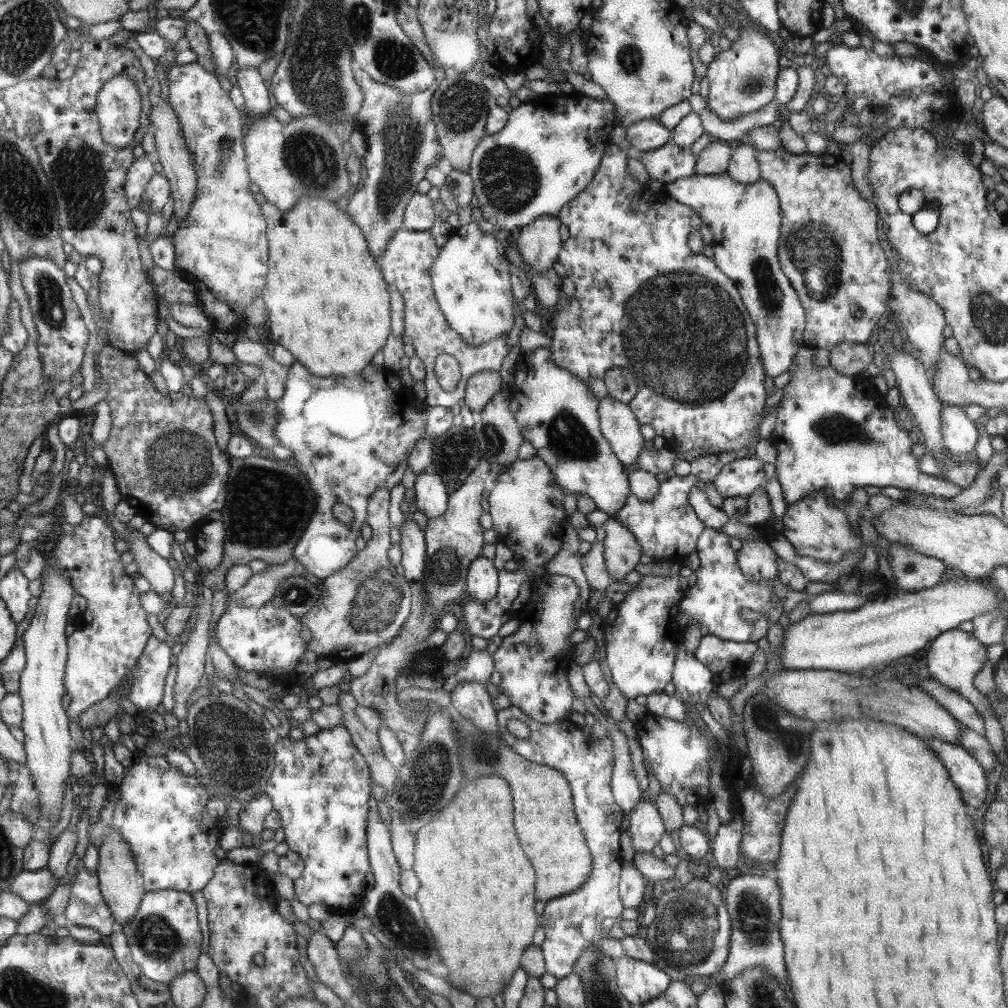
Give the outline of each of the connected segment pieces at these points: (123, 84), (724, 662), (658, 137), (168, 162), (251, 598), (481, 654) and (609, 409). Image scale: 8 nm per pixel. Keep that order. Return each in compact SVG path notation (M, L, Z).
M130 75L114 77L106 83L98 99L104 140L117 148L126 148L140 126L142 97Z
M708 634L701 638L695 657L713 672L715 682L720 683L744 675L758 649L757 642L728 641Z
M644 119L628 126L626 139L637 153L645 153L664 146L670 140L670 129L658 119Z
M158 97L157 104L152 104L150 110L150 124L155 128L156 154L160 164L163 166L163 175L170 181L172 202L174 202L173 214L176 215L179 228L182 229L187 222L186 216L196 198L198 179L196 166L193 164L193 155L189 152L185 135L182 132L181 121L170 102Z
M295 557L289 562L284 562L284 564L269 565L264 572L253 574L244 587L236 591L228 591L226 604L228 605L228 602L238 602L238 604L252 606L258 610L267 610L270 600L274 598L278 583L282 583L286 577L298 576L303 570L304 566L296 561Z
M486 648L484 650L472 650L458 673L450 676L450 678L445 678L443 687L446 690L451 690L458 682L480 682L480 684L487 686L494 670L493 655Z
M606 395L599 402L601 432L627 469L636 466L638 455L644 450L641 424L636 415L629 404L613 399L610 395Z

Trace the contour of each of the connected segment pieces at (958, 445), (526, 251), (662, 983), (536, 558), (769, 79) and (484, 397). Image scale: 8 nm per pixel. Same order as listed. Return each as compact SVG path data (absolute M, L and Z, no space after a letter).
M946 405L942 407L942 436L944 436L944 446L952 456L960 454L960 458L968 458L962 454L974 452L974 446L978 442L978 430L974 422L966 416L964 408L960 405Z
M540 216L540 219L537 219L533 224L522 228L520 237L516 241L524 263L538 275L542 275L546 273L546 270L552 269L559 258L559 253L563 246L559 232L560 225L559 217Z
M622 955L622 957L614 960L614 965L616 965L616 979L620 993L630 1001L632 1006L649 1003L650 1000L656 999L669 989L670 976L664 974L662 970L658 970L654 963L647 963L643 960L636 960L634 957Z
M536 456L512 462L506 472L497 474L493 480L487 499L493 529L498 533L498 542L510 548L514 560L515 556L520 556L523 568L531 573L539 566L545 566L562 548L566 517L564 497L565 493L554 480L549 465Z
M744 26L739 33L740 37L732 42L730 48L723 52L720 51L707 65L709 95L706 105L722 120L736 120L740 116L761 110L766 104L772 103L777 94L776 76L781 72L780 64L778 64L778 48L774 46L772 40L768 40L764 34L756 34L756 30L752 30L752 28Z
M483 371L469 379L465 390L465 404L479 415L502 389L501 374L498 371Z

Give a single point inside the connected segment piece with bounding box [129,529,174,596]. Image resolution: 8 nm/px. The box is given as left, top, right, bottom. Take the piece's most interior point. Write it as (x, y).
(156, 569)

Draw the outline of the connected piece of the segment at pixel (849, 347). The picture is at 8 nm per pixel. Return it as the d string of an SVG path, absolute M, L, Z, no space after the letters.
M842 342L830 351L830 366L842 375L861 374L874 370L873 357L868 348L860 342Z

